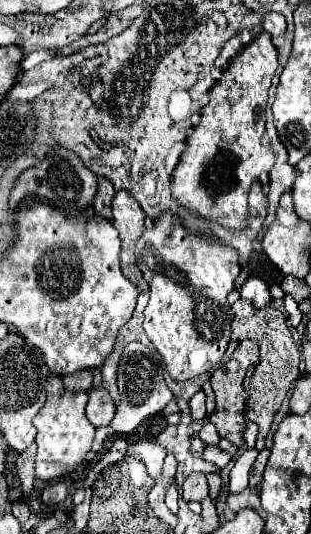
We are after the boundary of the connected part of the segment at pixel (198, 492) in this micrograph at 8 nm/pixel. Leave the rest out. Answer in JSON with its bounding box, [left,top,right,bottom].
[182,472,208,502]

